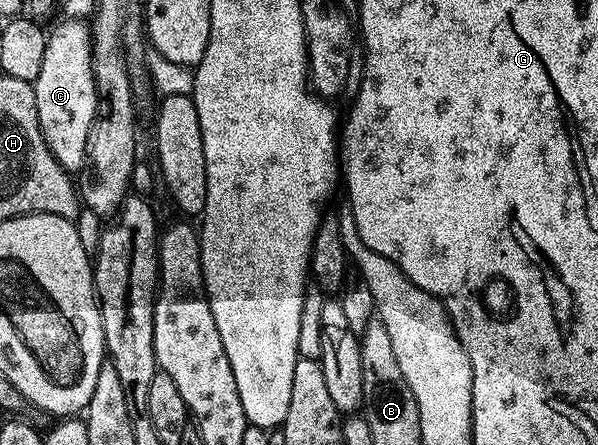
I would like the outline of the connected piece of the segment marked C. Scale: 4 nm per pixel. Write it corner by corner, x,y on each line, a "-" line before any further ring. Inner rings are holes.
65,18
65,23
47,32
46,57
42,57
42,73
36,82
38,125
46,145
65,171
85,170
88,158
90,125
96,116
96,82
92,68
92,33
83,18

